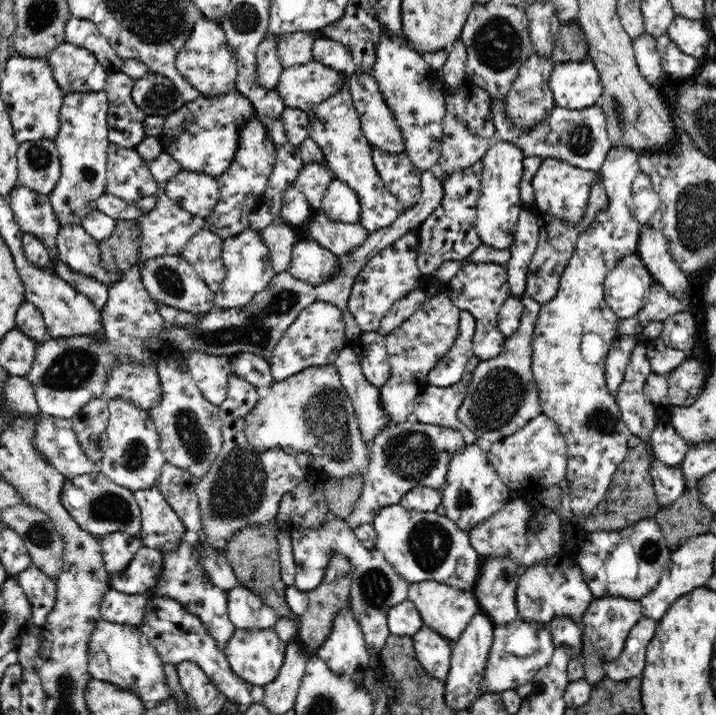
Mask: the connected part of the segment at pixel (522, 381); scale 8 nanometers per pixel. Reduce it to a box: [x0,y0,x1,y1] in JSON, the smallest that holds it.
[457,298,542,444]

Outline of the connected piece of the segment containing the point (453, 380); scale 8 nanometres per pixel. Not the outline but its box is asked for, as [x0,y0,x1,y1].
[426,311,476,388]

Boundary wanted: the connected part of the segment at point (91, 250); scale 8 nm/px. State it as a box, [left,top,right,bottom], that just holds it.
[56,224,107,284]

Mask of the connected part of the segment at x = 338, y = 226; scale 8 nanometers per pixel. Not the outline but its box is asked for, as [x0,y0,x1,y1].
[305,210,371,258]

